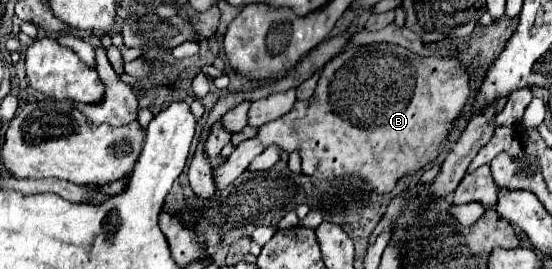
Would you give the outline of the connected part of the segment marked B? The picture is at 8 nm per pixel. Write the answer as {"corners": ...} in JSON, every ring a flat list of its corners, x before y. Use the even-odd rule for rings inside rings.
{"corners":[[381,43,365,45,353,51,343,51,333,57,321,71,317,89,311,99,297,101,289,113,269,121,257,129,257,135,245,139,235,147,229,159,215,171,215,183,219,189,227,187,235,177,239,177,247,165,263,153,269,145,279,145,283,151,301,151,303,173,311,177,345,177,357,175,369,183,379,193,389,193,395,181,409,171,425,167,431,159,439,155,439,147,449,133,449,123,459,117,465,101,469,97,469,75,457,59,445,57,419,57,409,49,399,45]]}

